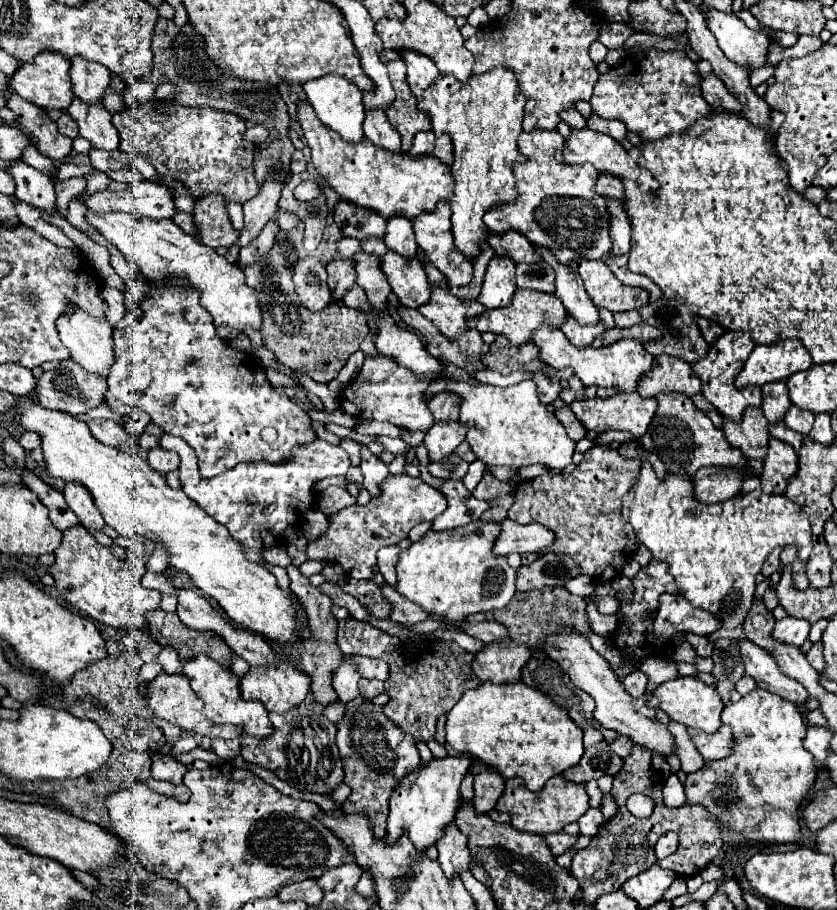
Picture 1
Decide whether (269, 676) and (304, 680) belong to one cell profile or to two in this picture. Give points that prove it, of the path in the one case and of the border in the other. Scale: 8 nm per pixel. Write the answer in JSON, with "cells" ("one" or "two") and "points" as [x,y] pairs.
{"cells":"one","points":[[280,680]]}

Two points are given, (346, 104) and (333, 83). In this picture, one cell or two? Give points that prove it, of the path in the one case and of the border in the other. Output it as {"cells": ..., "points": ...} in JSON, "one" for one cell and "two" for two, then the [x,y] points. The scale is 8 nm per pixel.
{"cells":"one","points":[[338,92]]}

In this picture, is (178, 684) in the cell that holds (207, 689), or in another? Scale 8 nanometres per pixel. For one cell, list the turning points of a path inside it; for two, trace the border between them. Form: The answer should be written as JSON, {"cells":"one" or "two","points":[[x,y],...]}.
{"cells":"two","points":[[181,672],[188,677],[192,689],[204,702],[201,710],[202,715],[216,725],[236,724],[241,726],[242,735]]}

